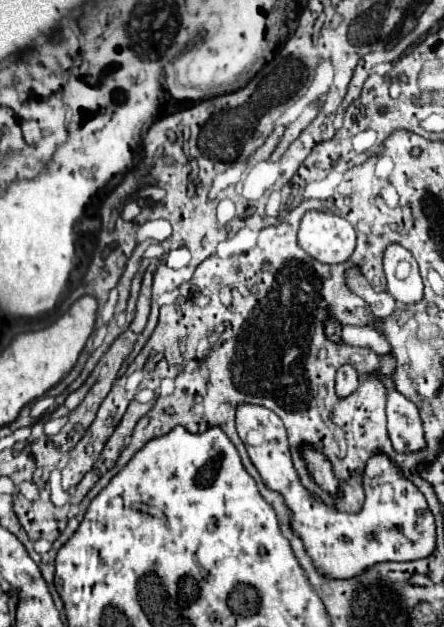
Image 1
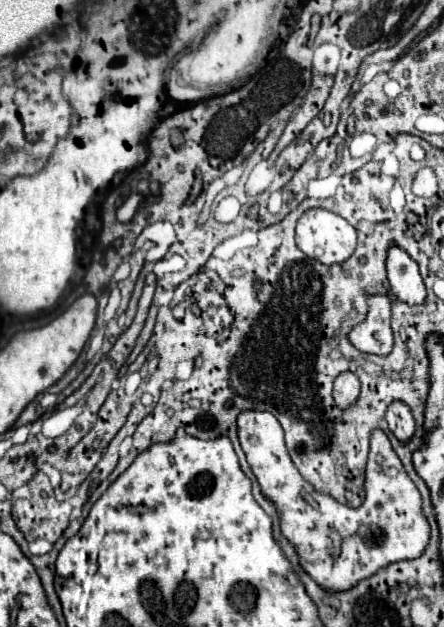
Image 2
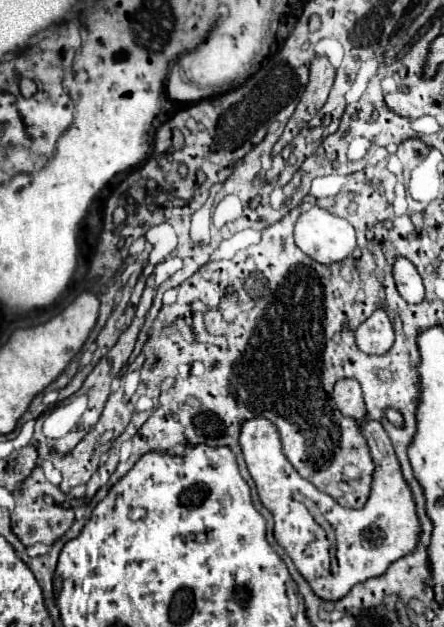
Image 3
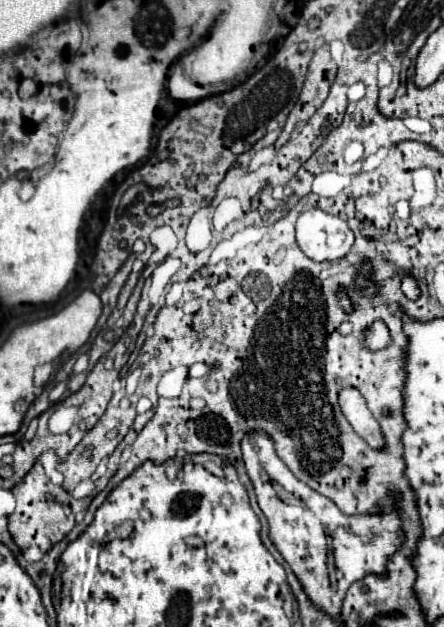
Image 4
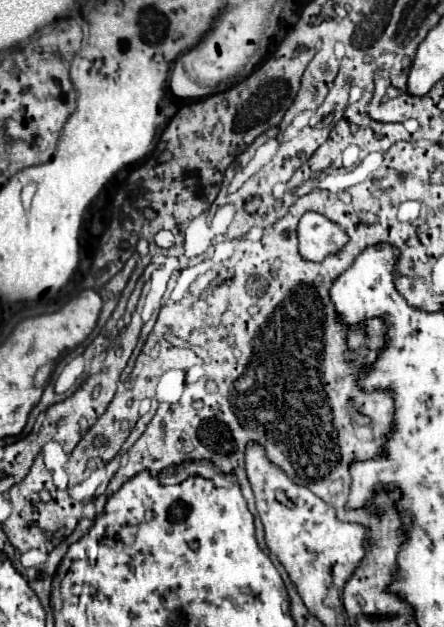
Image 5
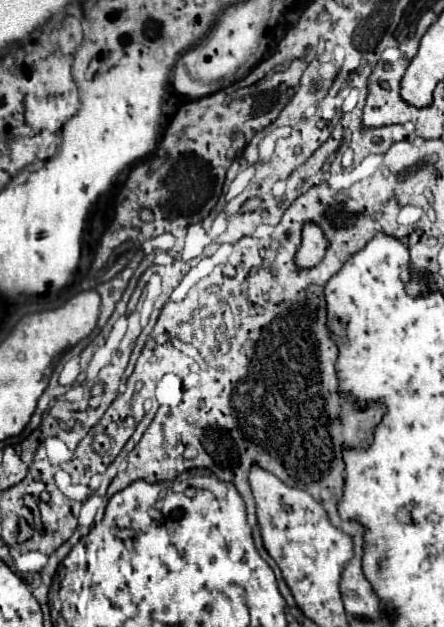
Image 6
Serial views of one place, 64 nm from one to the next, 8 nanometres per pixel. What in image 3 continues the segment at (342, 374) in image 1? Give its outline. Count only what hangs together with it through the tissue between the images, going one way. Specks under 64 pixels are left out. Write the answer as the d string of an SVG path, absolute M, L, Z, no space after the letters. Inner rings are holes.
M342 378L334 386L332 398L344 416L356 418L362 424L362 434L376 466L368 502L360 510L342 508L332 496L304 480L284 456L280 434L268 418L250 418L242 422L240 432L242 454L256 482L258 496L274 516L274 536L294 560L300 574L310 582L312 590L324 600L338 600L346 596L352 586L384 574L392 562L416 550L422 534L412 490L402 476L388 434L380 422L364 420L366 408L360 384L354 378Z

